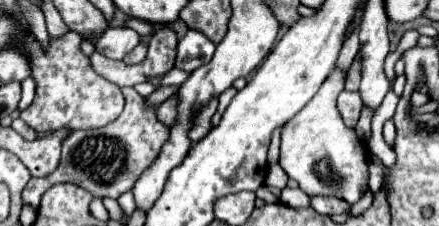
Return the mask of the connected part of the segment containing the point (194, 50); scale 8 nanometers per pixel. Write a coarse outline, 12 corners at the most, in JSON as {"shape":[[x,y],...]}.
{"shape":[[187,32],[175,66],[195,70],[211,60],[215,44]]}

